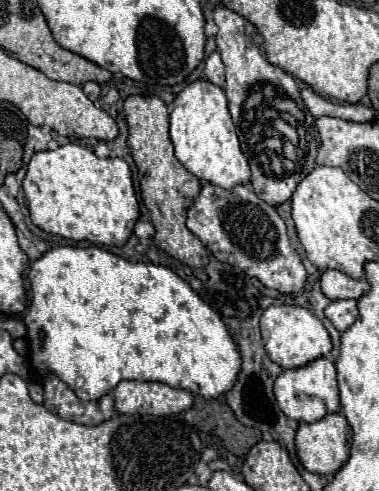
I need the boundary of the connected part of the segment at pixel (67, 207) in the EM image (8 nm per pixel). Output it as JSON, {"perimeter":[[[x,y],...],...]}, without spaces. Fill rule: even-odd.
{"perimeter":[[[66,143],[58,147],[56,151],[34,153],[28,163],[28,171],[22,181],[22,187],[28,201],[28,209],[32,205],[32,217],[30,217],[32,223],[46,233],[60,235],[74,241],[90,241],[96,245],[122,247],[132,235],[132,229],[140,215],[128,163],[120,157],[96,157],[92,149],[76,145],[76,143]]]}

